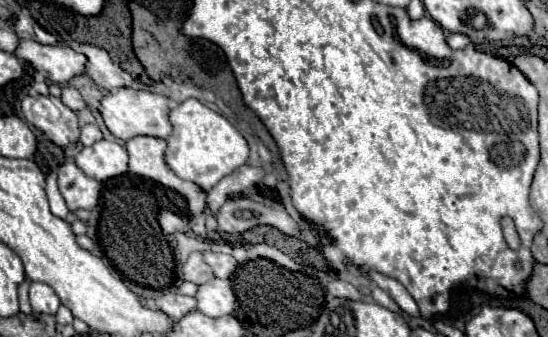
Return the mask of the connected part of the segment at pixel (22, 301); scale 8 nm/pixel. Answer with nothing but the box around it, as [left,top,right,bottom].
[19,278,31,314]

